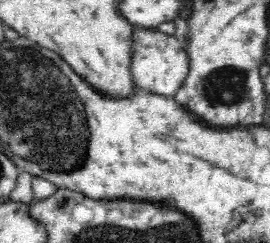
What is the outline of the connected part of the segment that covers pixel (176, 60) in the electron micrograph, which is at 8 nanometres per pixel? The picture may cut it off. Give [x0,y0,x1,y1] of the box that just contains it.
[129,27,188,98]

